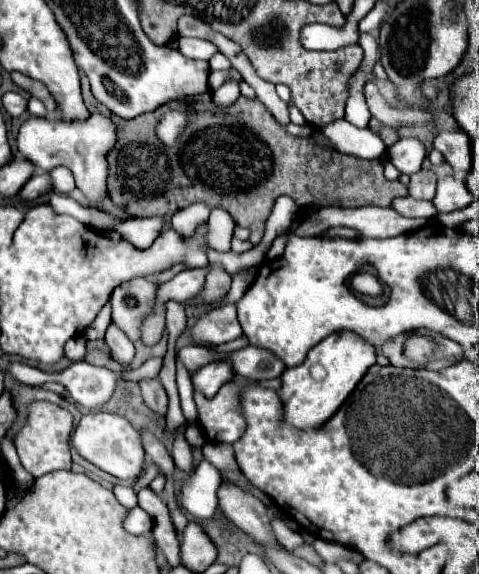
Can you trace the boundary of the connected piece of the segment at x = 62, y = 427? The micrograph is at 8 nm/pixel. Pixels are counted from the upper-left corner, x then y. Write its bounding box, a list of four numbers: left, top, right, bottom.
[16,401,72,477]

